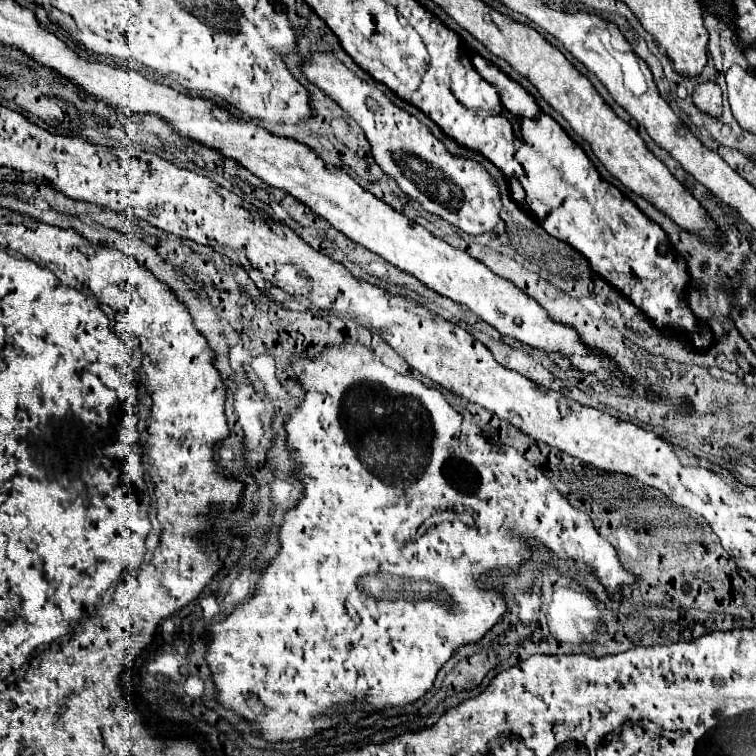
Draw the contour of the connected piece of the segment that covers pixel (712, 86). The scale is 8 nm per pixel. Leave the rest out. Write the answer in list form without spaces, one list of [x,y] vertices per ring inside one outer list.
[[[713,79],[699,83],[699,85],[695,87],[695,91],[693,91],[693,103],[695,103],[701,111],[705,111],[705,113],[709,113],[709,115],[713,115],[713,117],[719,117],[719,115],[721,115],[721,109],[723,109],[719,83],[713,81]]]

